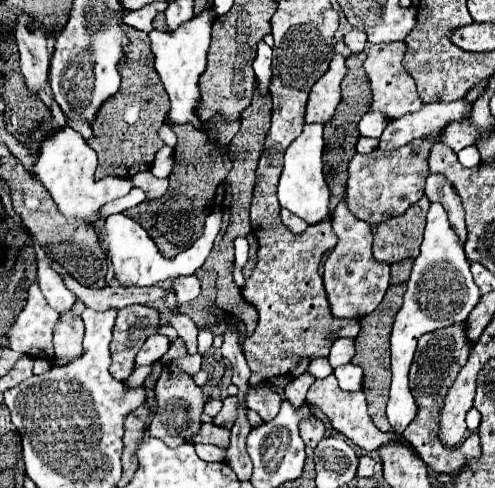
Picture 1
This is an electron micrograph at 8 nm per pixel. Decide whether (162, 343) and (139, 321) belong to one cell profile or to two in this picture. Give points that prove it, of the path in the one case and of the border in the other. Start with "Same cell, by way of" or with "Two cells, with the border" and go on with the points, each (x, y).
Two cells, with the border (136, 366), (135, 357), (145, 344), (145, 341), (151, 335), (156, 335), (159, 332)

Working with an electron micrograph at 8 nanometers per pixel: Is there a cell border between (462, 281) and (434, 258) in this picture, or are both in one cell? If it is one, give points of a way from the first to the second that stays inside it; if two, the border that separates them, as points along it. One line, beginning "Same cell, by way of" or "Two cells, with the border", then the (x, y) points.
Same cell, by way of (444, 272)

